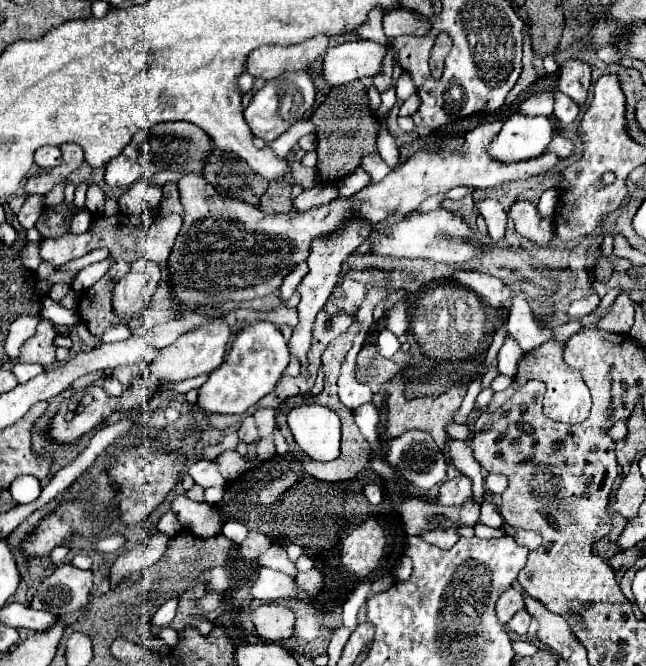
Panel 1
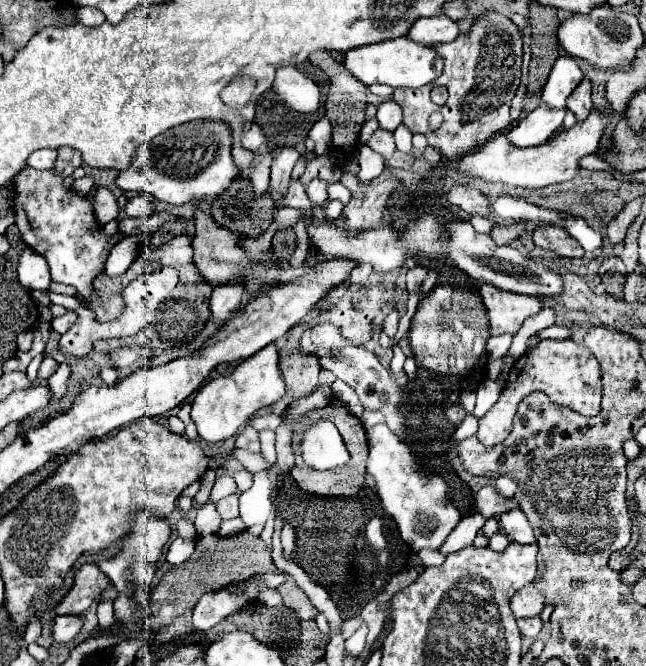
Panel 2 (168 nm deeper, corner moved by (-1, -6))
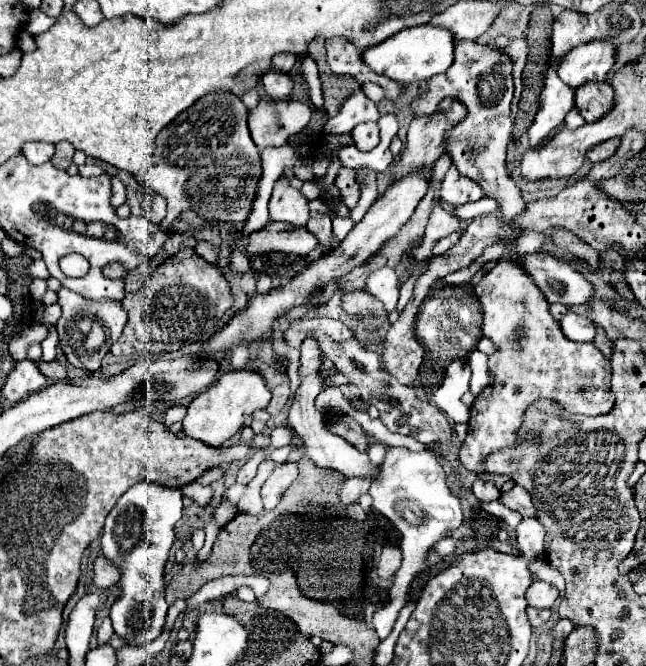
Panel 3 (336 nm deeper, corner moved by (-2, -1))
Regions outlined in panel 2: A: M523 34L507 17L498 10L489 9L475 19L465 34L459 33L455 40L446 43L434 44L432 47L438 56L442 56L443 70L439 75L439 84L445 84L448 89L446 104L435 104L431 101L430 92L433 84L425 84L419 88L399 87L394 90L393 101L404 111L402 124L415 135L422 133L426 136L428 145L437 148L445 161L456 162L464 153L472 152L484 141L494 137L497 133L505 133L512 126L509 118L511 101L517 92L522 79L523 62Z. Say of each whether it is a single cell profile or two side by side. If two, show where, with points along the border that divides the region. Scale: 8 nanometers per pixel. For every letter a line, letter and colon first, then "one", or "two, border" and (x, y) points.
A: one

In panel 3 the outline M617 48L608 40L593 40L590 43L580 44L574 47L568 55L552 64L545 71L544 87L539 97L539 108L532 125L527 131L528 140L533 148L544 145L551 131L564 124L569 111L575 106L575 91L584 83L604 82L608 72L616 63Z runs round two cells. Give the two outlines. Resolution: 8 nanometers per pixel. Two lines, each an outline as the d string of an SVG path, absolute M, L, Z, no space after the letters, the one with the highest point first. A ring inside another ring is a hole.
M593 40L574 47L568 55L556 61L557 73L564 83L581 87L584 83L604 82L616 63L617 48L608 40Z
M556 63L545 71L539 108L527 131L529 143L533 148L544 145L549 133L564 124L566 115L575 106L575 91L575 87L571 87L560 79Z

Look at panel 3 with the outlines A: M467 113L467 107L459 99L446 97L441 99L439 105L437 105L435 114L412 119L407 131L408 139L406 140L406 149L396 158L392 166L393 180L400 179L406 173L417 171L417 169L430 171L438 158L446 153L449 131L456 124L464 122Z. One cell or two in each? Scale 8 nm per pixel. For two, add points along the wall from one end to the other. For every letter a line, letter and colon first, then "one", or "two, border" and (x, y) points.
A: one

